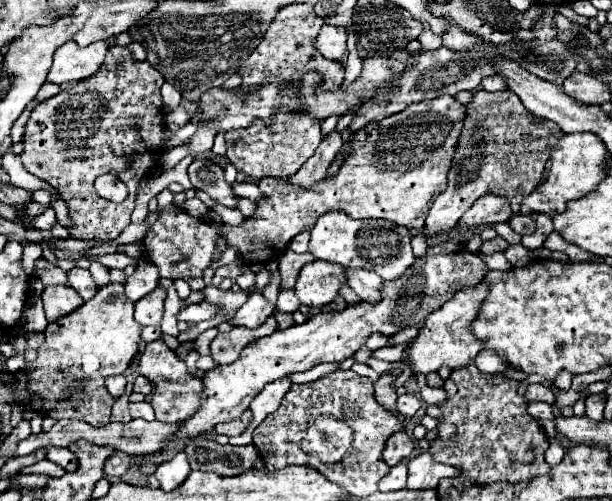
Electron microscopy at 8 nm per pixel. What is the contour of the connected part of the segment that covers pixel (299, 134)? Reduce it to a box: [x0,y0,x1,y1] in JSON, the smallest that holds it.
[227,115,321,177]

